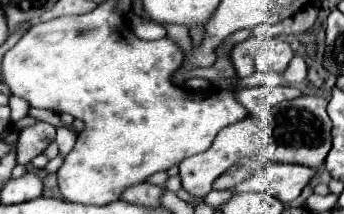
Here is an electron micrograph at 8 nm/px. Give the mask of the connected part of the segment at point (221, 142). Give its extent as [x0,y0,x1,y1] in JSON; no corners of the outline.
[179,118,255,196]

